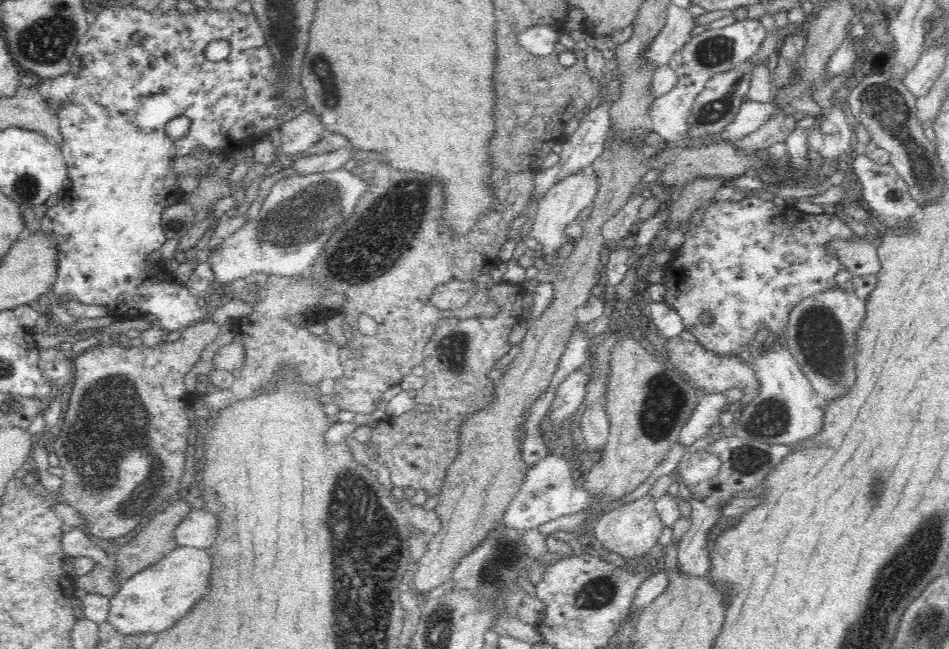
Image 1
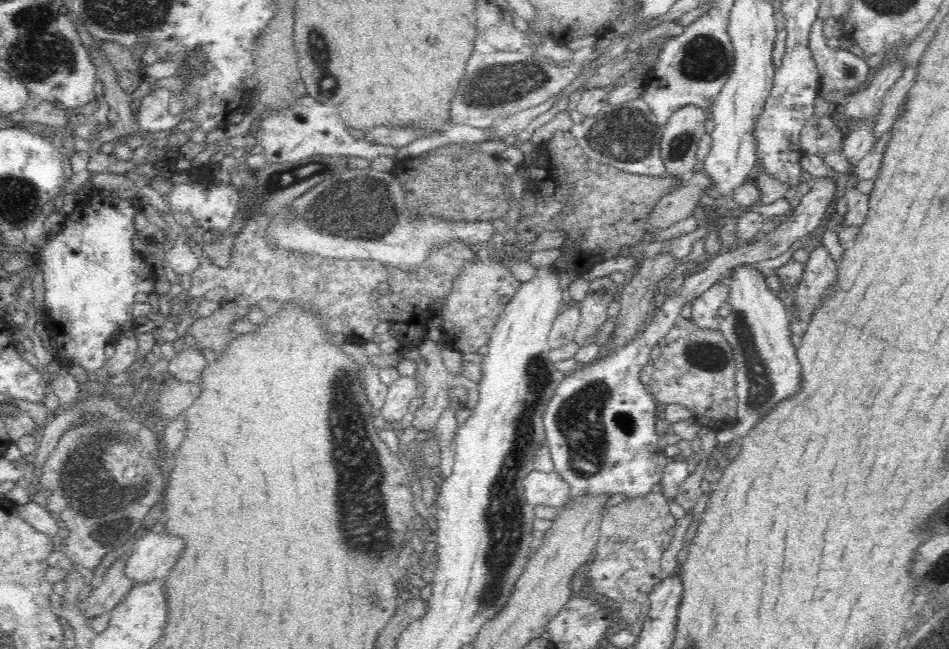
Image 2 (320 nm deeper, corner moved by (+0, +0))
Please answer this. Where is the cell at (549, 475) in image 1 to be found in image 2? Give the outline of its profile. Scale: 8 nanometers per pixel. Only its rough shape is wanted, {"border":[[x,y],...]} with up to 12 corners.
{"border":[[532,470],[523,480],[529,505],[561,509],[570,485],[556,471]]}

